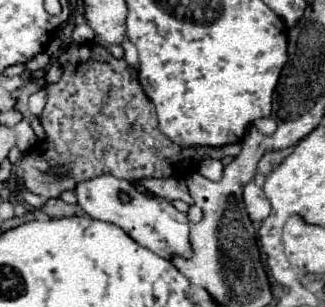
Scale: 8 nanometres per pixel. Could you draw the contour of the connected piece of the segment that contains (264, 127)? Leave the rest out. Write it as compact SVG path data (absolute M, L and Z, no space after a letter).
M266 117L260 118L254 121L253 125L263 134L263 135L272 135L276 129L277 124L273 118Z

